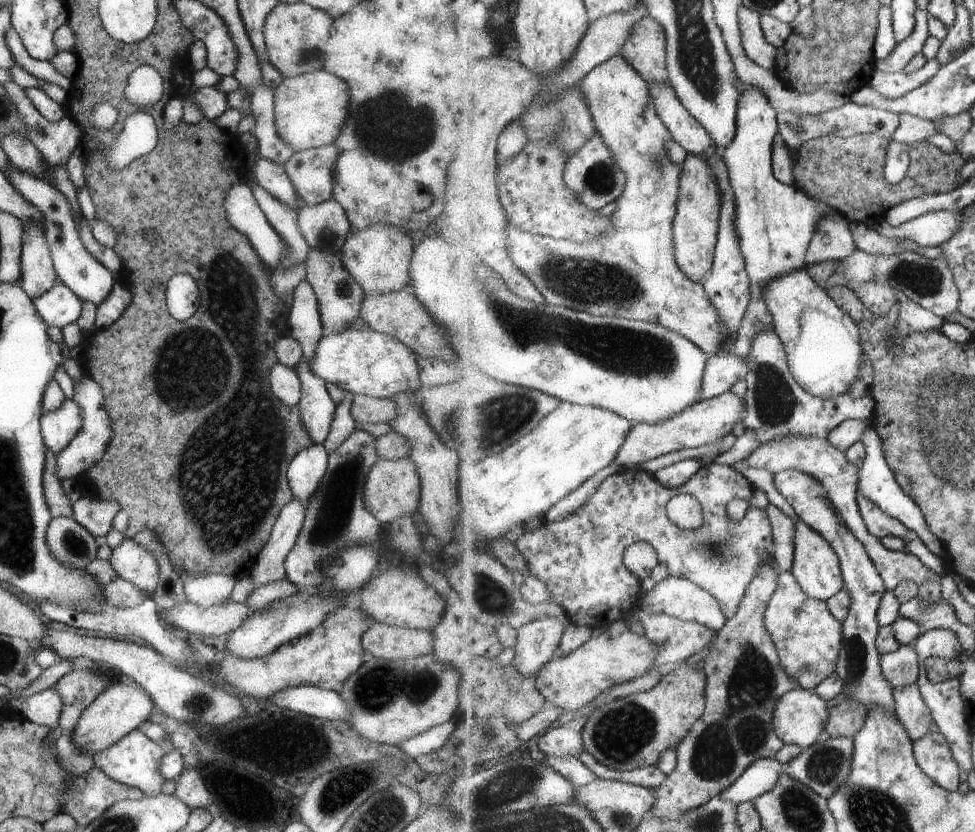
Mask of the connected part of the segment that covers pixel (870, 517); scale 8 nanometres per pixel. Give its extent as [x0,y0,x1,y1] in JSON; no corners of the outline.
[857,492,910,539]

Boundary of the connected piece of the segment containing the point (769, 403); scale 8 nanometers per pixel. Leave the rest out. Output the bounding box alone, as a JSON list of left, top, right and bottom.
[744,328,875,445]

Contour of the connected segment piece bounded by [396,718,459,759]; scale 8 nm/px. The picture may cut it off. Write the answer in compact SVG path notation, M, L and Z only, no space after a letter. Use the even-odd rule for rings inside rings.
M452 718L439 725L431 726L428 730L407 738L399 742L396 746L405 753L409 758L425 756L429 752L433 753L443 746L443 742L448 737L456 733L455 728L459 725L456 719Z

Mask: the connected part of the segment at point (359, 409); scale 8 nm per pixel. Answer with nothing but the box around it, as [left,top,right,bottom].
[349,394,397,424]

